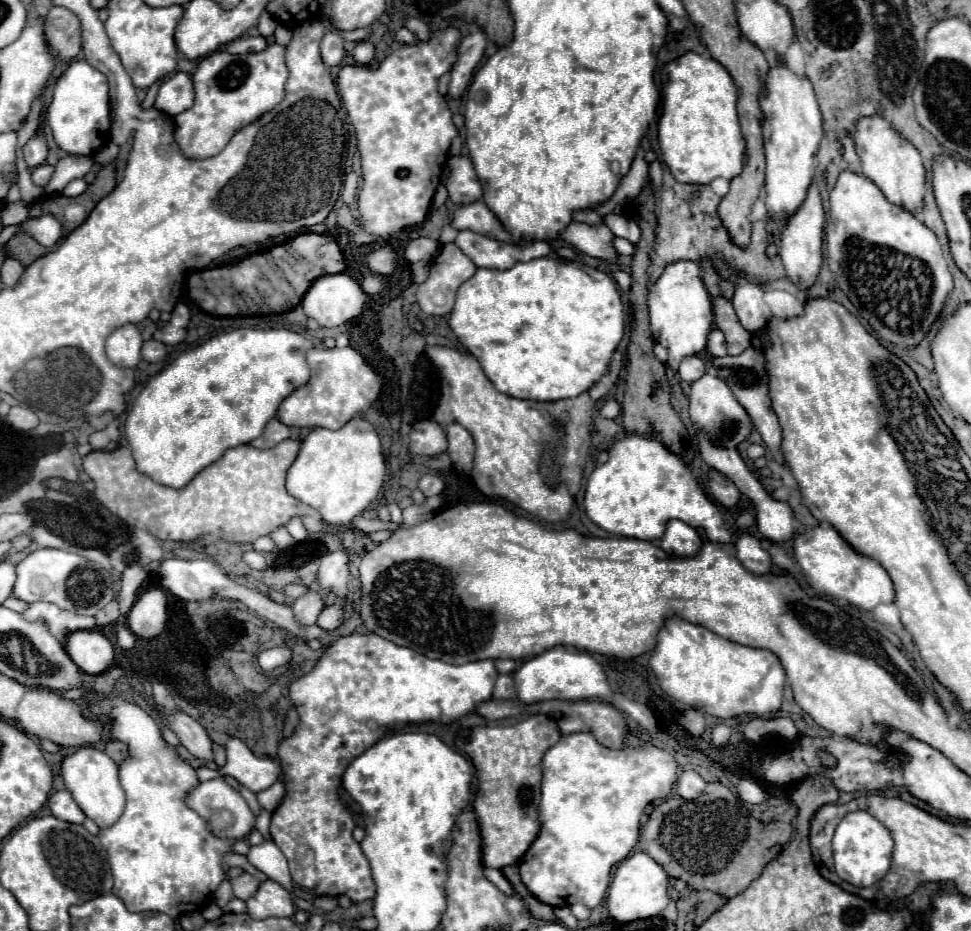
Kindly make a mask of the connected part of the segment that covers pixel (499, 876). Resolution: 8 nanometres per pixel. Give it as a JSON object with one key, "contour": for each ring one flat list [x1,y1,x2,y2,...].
{"contour":[[485,867,485,869,483,869,483,873,485,873,485,877,487,877,493,885,497,885,505,895,509,895,509,897,513,897,513,895,515,895,515,889,511,887,511,883,503,877,503,873,501,873,499,869,489,869,489,867]]}

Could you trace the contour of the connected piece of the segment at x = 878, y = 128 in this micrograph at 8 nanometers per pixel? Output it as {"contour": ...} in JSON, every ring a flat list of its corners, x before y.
{"contour":[[881,115,861,117,855,125,855,149,861,159,861,173,869,177,883,195,907,211,917,211,925,195,925,167,919,151,893,129,893,125]]}

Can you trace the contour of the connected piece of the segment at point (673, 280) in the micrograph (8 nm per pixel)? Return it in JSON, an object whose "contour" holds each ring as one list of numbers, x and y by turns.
{"contour":[[679,261,665,267,663,275,655,283,655,289,649,291,649,317,653,339,667,349,667,365,671,369,677,371,683,359,705,349,707,333,713,329,713,305,699,277,699,265,695,261]]}

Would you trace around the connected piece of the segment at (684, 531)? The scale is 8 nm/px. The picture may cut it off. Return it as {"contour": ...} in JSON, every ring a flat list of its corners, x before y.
{"contour":[[683,521,667,523,667,531,659,541,659,547,675,557,695,557,701,549,699,533]]}

